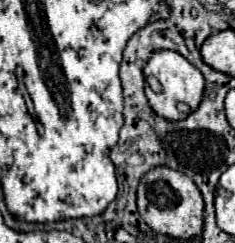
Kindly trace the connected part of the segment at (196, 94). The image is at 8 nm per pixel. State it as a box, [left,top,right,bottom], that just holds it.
[144,51,204,121]

